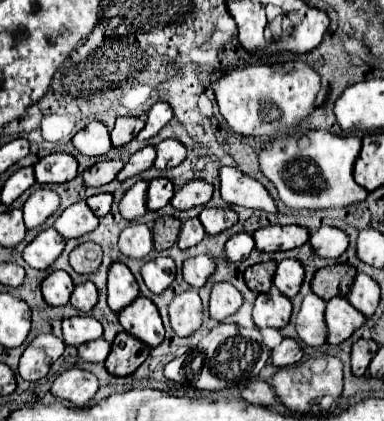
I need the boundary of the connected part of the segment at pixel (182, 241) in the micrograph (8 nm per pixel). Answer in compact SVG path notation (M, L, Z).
M190 218L184 222L182 230L180 230L180 238L178 238L178 246L184 250L184 248L192 248L196 246L202 238L206 236L204 228L202 228L202 222L198 218Z

